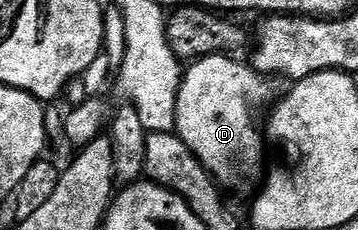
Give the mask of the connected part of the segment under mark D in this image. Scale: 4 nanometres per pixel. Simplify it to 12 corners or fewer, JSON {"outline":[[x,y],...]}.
{"outline":[[249,62],[185,68],[174,126],[219,188],[268,155],[254,110],[275,95]]}

